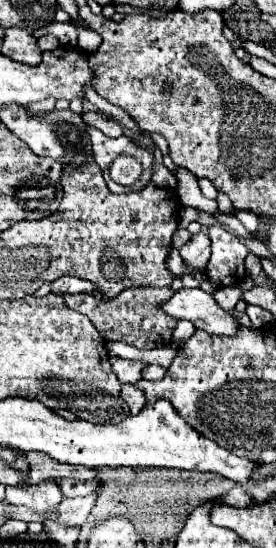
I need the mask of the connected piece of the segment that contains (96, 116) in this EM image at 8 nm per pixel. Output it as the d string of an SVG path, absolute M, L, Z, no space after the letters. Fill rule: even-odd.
M98 111L96 113L82 113L82 119L88 127L96 127L108 137L120 137L124 133L122 125L104 113L98 113Z

